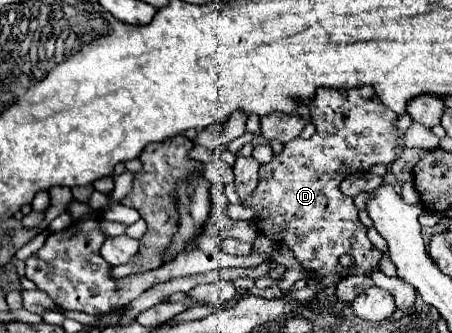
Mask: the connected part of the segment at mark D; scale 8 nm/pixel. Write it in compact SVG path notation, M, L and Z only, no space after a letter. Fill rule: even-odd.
M371 87L351 91L319 89L309 103L315 135L287 143L281 155L261 165L259 185L243 205L255 209L259 231L273 241L289 245L297 261L313 271L317 279L327 275L369 275L383 253L369 241L367 227L359 221L359 211L351 197L339 191L339 183L355 171L367 171L373 163L393 161L399 135L393 129L395 113L387 109ZM341 255L353 255L353 273L339 263Z

